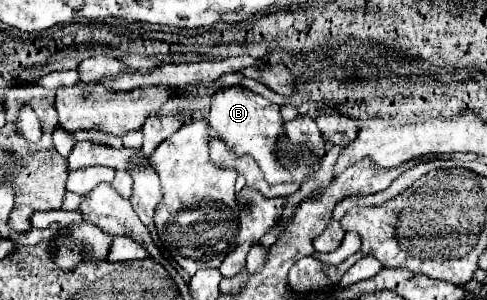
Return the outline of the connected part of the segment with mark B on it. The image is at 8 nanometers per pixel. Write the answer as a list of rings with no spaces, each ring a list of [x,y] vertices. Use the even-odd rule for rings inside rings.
[[[225,86],[215,90],[215,94],[211,96],[209,124],[215,130],[215,134],[235,150],[237,156],[243,154],[253,156],[259,162],[263,178],[269,184],[291,182],[291,174],[277,164],[277,154],[275,154],[277,138],[283,134],[283,118],[279,114],[277,104],[267,102],[261,94],[255,94],[245,86]]]

